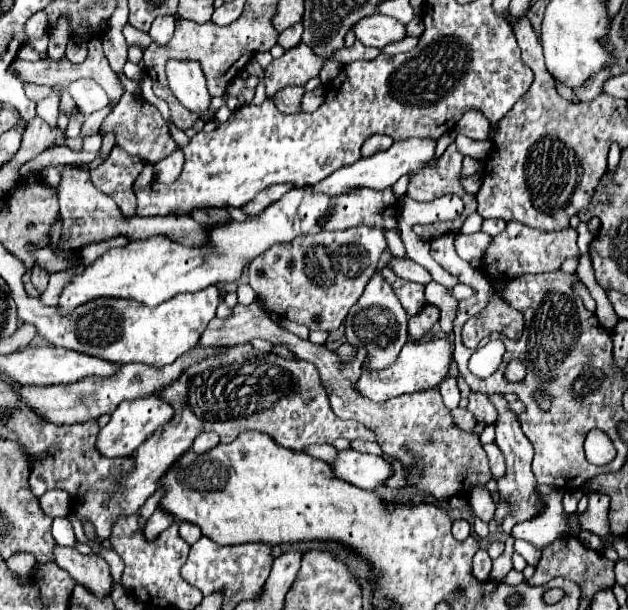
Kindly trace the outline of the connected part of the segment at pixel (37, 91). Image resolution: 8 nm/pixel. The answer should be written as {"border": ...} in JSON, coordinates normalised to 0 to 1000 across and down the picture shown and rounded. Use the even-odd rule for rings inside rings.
{"border":[[[38,134],[38,148],[41,148],[41,157],[54,167],[64,167],[67,161],[83,154],[80,141],[61,141],[61,138],[48,138],[48,134]]]}

